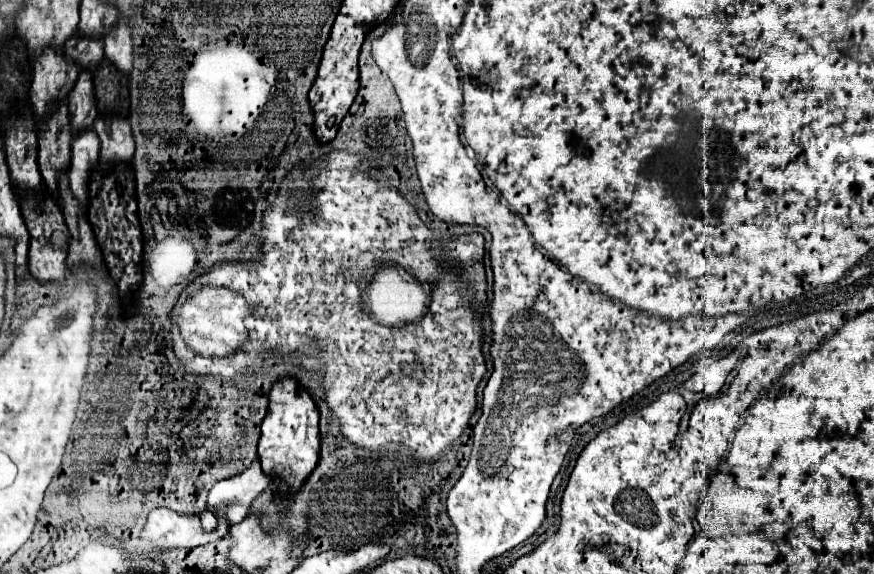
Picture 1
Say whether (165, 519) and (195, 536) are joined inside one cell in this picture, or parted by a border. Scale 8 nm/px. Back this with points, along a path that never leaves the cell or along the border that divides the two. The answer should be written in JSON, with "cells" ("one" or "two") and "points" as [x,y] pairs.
{"cells":"one","points":[[180,524]]}

